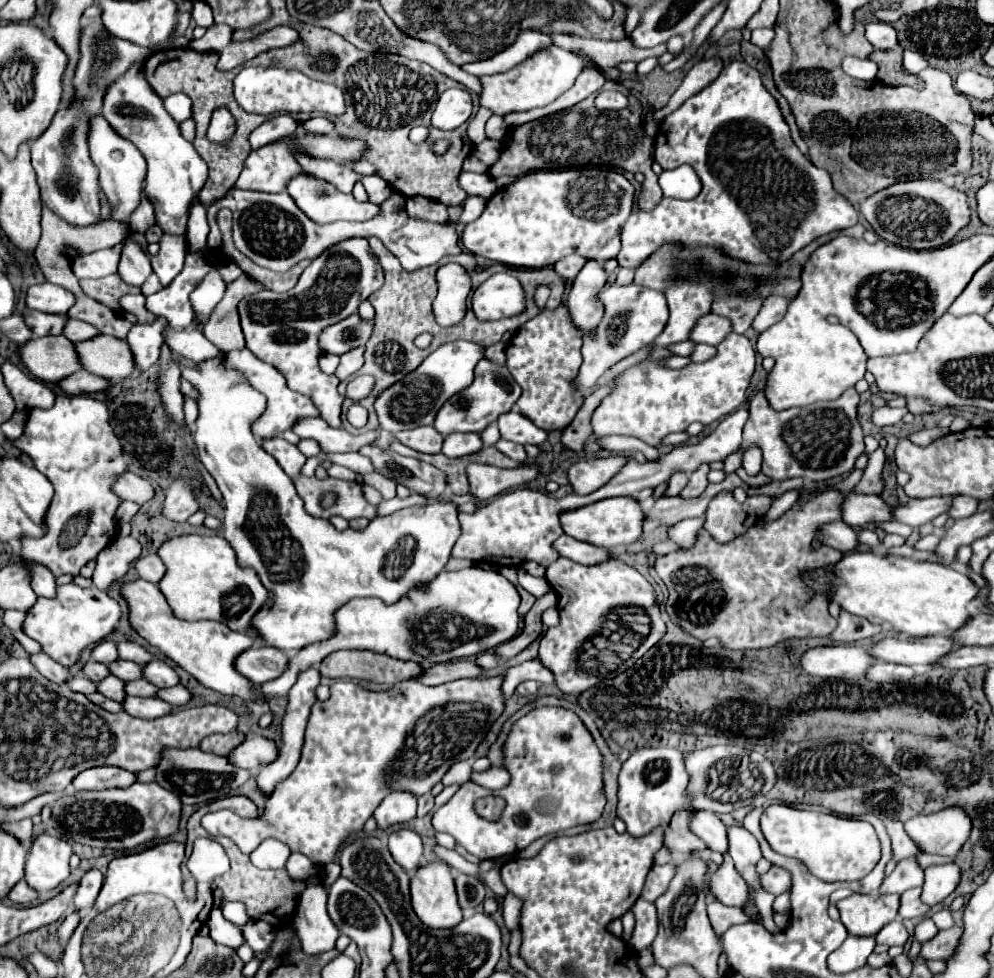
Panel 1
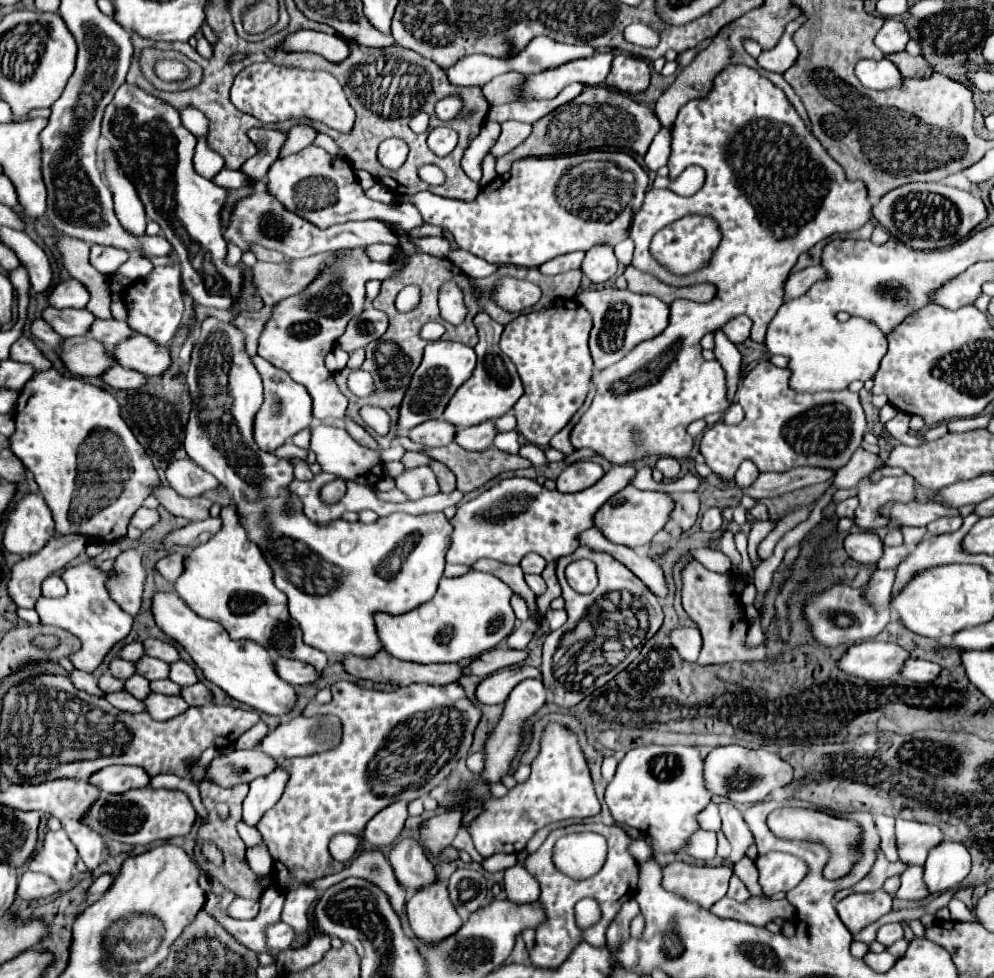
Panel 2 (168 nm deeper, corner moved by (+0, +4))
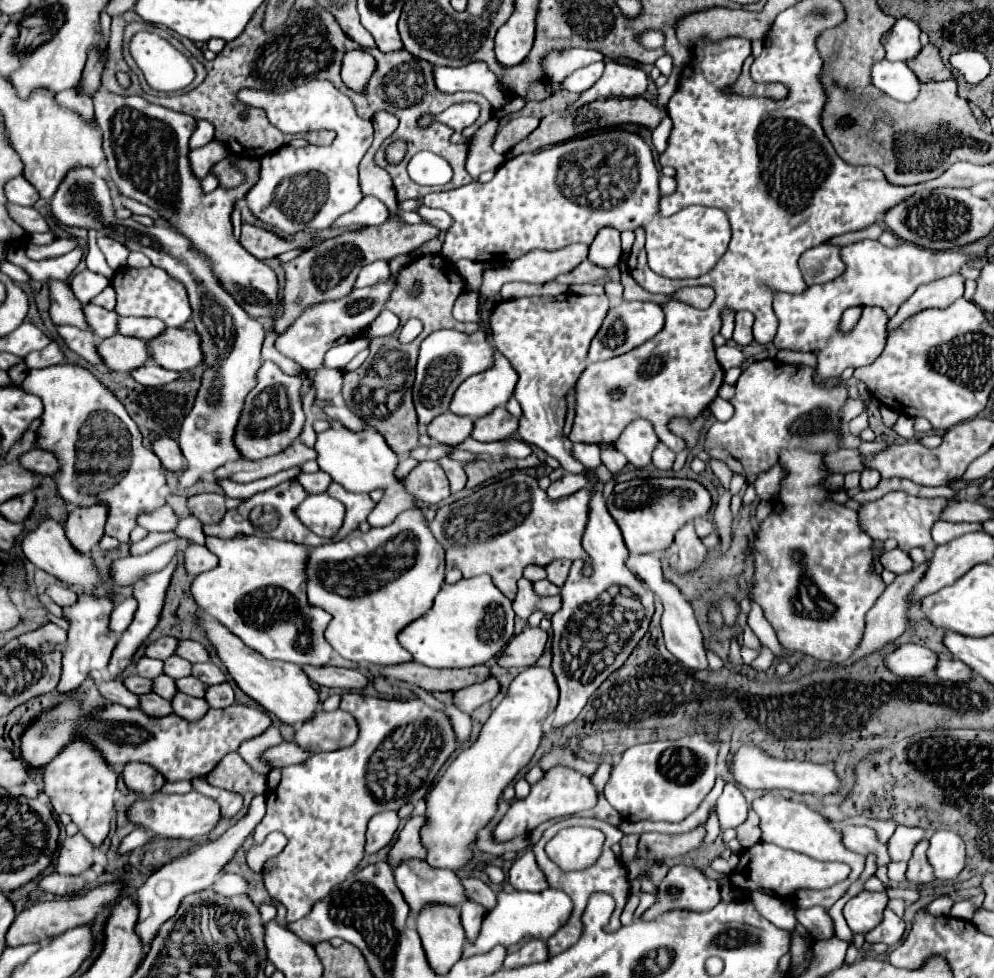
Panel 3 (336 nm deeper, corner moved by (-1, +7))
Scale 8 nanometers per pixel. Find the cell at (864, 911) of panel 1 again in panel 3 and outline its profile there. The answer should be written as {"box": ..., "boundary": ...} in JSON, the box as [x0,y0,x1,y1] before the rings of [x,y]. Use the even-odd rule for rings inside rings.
{"box":[844,892,888,932],"boundary":[[[860,892],[844,906],[844,918],[852,932],[870,932],[882,920],[882,912],[888,904],[888,896],[884,892]]]}

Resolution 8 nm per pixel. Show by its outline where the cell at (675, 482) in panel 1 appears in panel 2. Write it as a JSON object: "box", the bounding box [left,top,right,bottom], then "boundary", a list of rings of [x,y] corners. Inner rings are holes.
{"box":[655,457,681,479],"boundary":[[[659,457],[655,463],[655,469],[659,469],[663,473],[663,477],[667,477],[667,479],[675,479],[681,471],[681,465],[675,457]]]}

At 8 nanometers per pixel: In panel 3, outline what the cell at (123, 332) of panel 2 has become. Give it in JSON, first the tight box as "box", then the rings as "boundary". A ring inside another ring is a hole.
{"box":[120,318,168,340],"boundary":[[[120,318],[120,334],[140,336],[142,340],[154,340],[168,326],[158,318]]]}

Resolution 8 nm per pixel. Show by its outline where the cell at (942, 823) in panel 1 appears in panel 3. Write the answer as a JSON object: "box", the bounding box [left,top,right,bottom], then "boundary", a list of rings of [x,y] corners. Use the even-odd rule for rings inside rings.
{"box":[886,826,926,862],"boundary":[[[896,826],[896,832],[894,832],[892,838],[886,842],[890,862],[908,860],[908,856],[912,856],[912,848],[914,848],[924,836],[926,836],[926,832],[924,832],[922,828]]]}

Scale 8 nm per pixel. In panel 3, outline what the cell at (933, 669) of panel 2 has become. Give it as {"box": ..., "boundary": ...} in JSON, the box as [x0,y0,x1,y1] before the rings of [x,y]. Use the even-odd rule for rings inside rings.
{"box":[936,660,972,682],"boundary":[[[940,660],[936,676],[950,682],[966,682],[972,678],[972,670],[960,660]]]}

